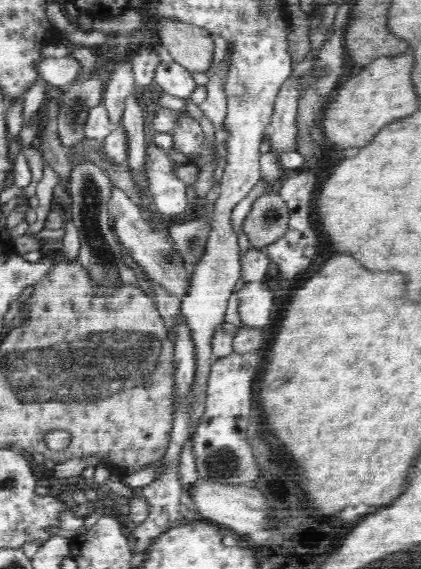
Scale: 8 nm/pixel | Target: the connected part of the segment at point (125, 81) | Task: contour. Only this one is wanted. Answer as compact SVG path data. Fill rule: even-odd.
M122 62L122 64L114 65L113 71L108 74L102 102L114 127L120 124L127 98L132 92L135 92L135 87L132 63Z

